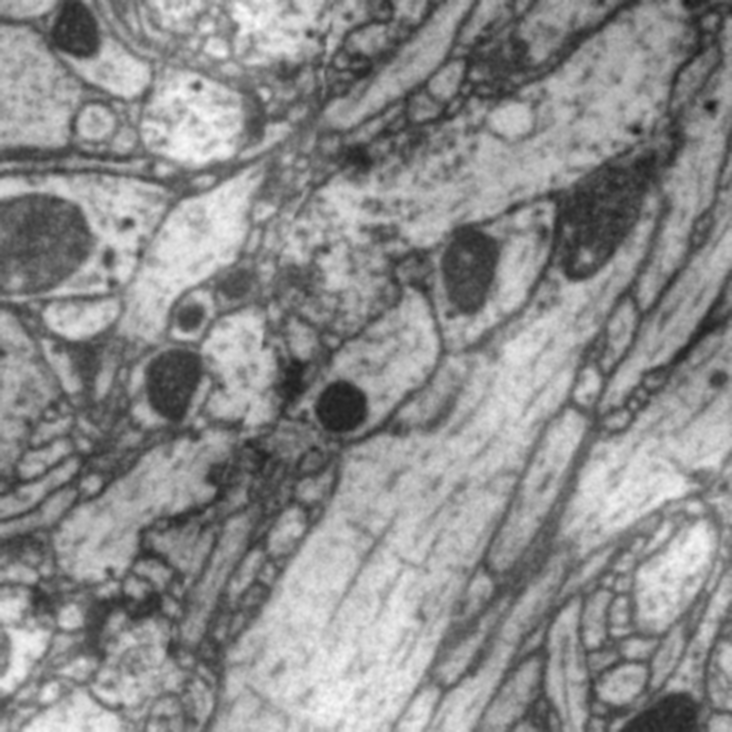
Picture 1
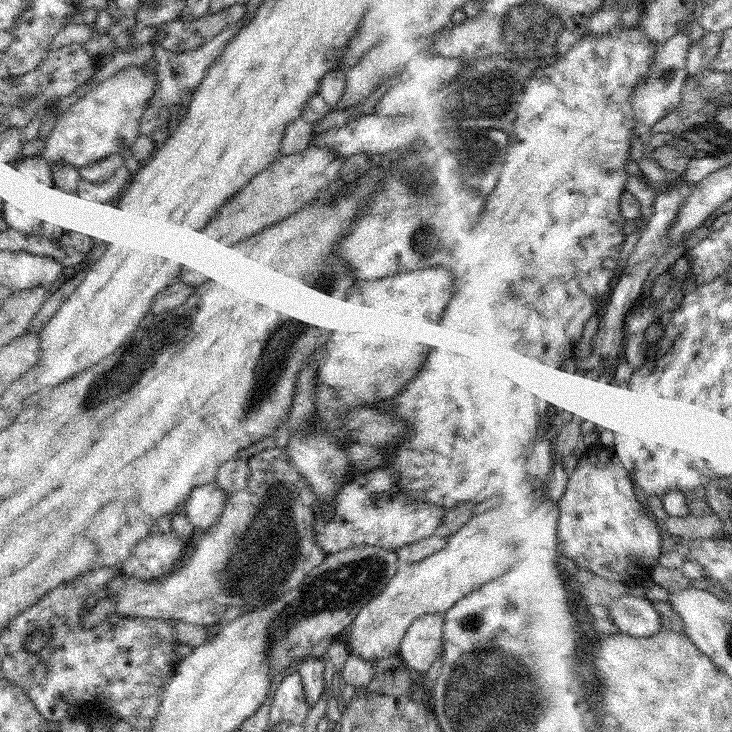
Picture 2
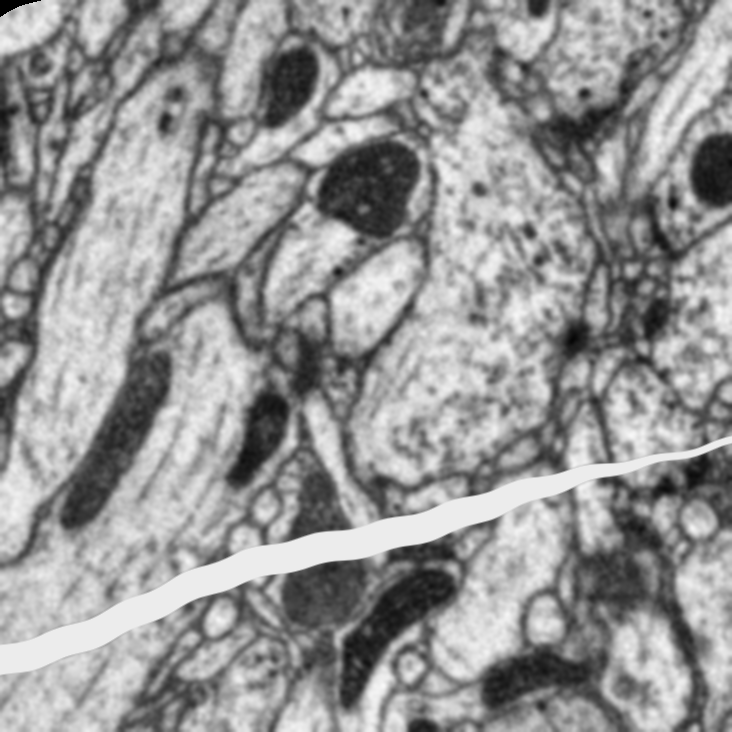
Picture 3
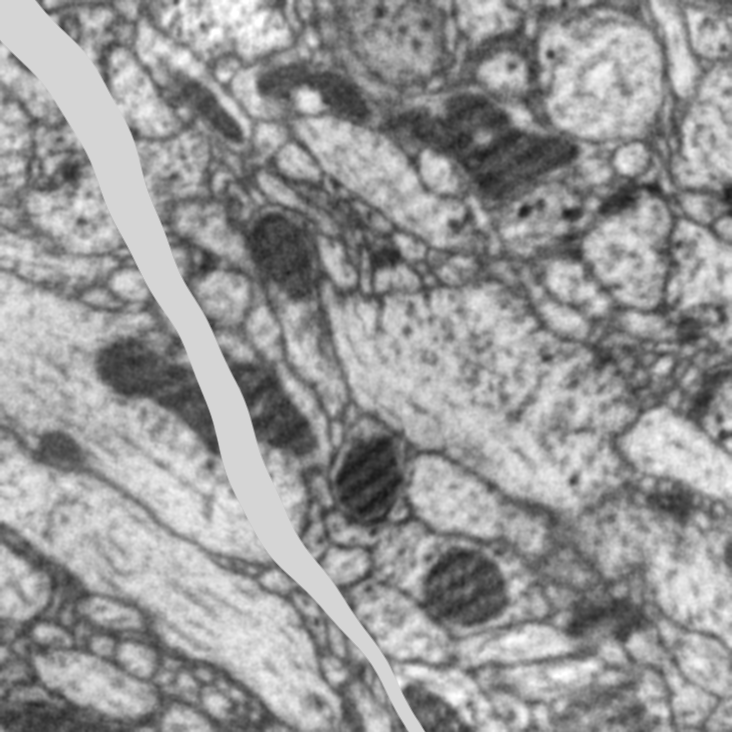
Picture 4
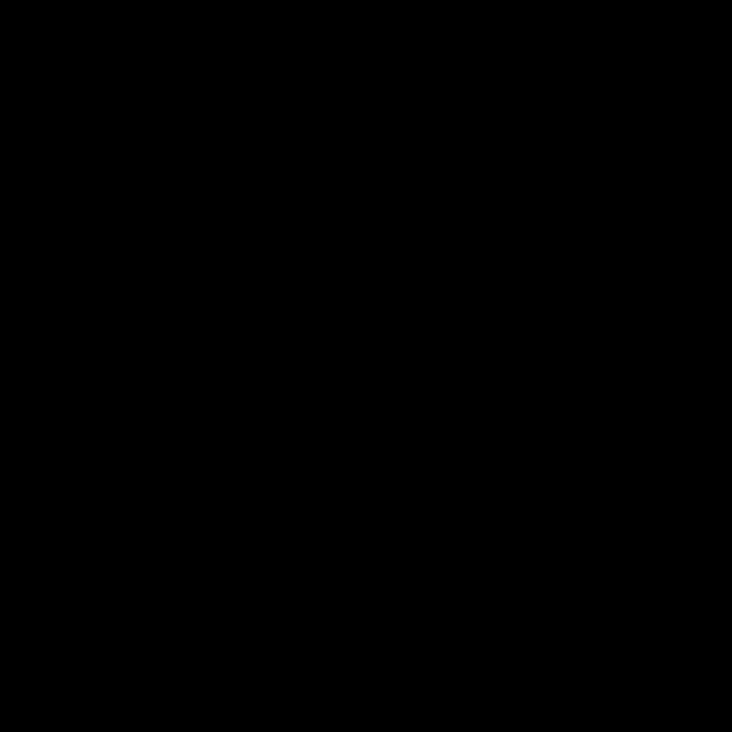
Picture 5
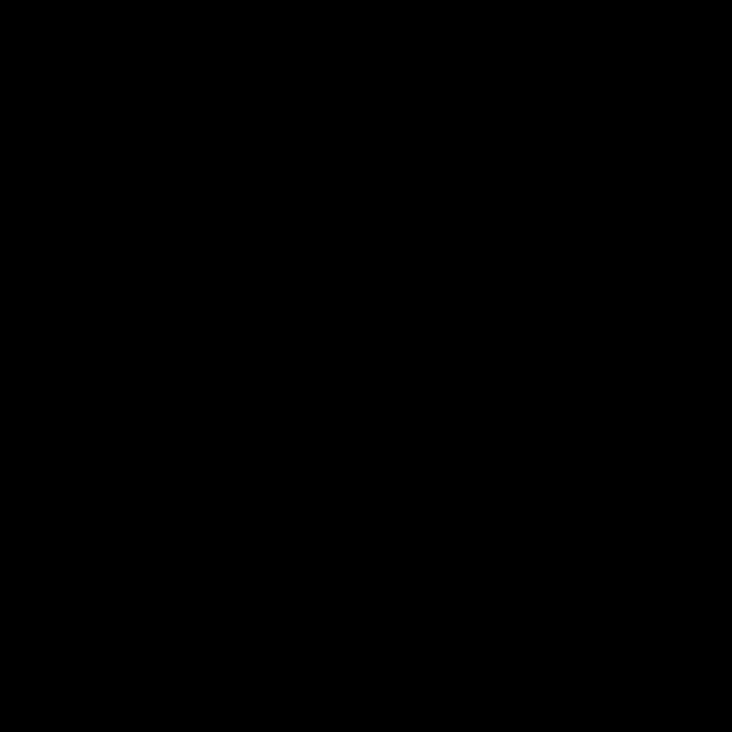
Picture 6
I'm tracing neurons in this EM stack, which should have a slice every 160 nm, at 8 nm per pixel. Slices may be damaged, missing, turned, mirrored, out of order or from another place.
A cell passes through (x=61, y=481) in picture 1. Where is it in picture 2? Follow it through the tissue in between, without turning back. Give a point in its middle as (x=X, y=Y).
(x=311, y=672)

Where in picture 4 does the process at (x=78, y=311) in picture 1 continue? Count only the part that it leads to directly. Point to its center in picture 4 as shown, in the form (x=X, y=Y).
(x=436, y=172)

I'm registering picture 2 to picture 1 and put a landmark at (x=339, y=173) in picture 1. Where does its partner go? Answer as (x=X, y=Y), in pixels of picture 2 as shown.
(x=577, y=320)

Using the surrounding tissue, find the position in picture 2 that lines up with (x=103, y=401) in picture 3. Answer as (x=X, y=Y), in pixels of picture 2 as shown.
(x=126, y=331)

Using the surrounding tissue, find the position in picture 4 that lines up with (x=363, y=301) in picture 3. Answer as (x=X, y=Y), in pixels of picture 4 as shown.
(x=427, y=483)

